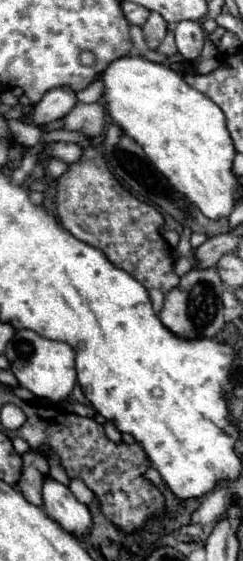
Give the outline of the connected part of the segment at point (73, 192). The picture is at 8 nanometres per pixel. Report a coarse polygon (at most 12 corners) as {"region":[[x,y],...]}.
{"region":[[96,146],[58,178],[72,236],[146,286],[156,314],[180,280],[164,220]]}

